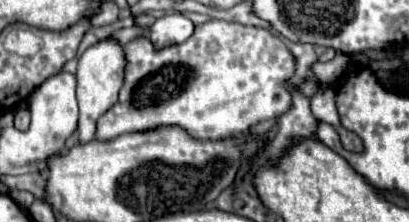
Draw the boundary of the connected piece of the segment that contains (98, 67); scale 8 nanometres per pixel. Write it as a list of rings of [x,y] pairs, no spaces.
[[[104,39],[98,41],[96,45],[88,47],[82,57],[78,59],[78,71],[76,71],[76,95],[78,95],[78,107],[80,107],[80,121],[78,121],[78,131],[80,131],[80,143],[88,143],[96,139],[96,121],[100,115],[104,115],[116,101],[118,101],[118,91],[124,83],[124,51],[122,45],[116,43],[114,39]]]

